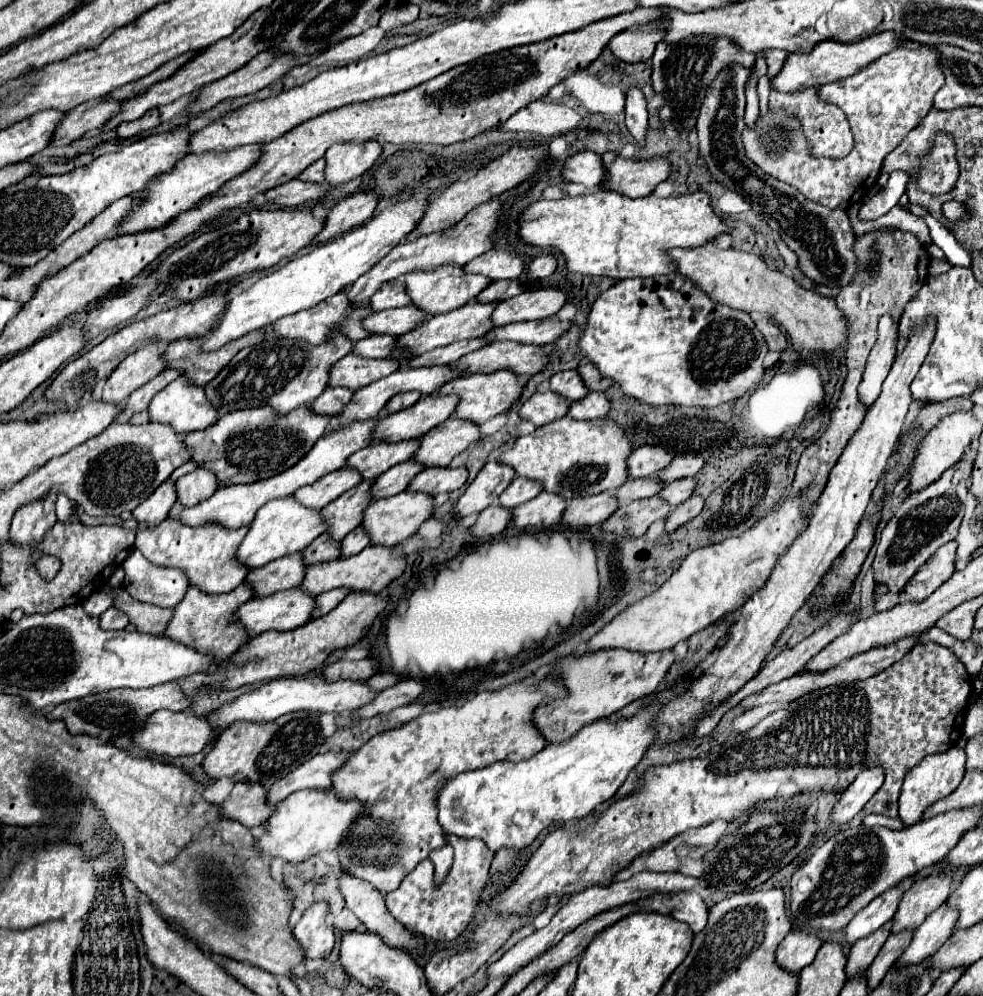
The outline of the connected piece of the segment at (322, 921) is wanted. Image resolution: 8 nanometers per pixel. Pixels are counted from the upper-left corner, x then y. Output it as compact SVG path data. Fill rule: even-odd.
M316 903L302 915L302 919L292 931L296 941L304 949L306 959L326 957L334 947L334 929L326 923L326 917L328 917L326 903Z

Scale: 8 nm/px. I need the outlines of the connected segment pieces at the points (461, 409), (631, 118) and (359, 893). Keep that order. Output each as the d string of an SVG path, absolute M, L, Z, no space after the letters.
M496 371L492 375L468 375L468 377L458 377L454 381L444 383L442 387L438 387L434 391L434 395L456 395L458 397L458 405L452 413L454 419L464 419L470 423L484 423L490 417L500 415L502 411L506 411L516 397L522 393L522 385L518 383L518 379L514 375L510 375L510 371Z
M632 87L626 95L626 127L630 135L636 139L638 147L646 145L648 135L648 111L646 111L646 99L638 87Z
M342 873L340 889L344 893L346 905L352 913L366 925L368 931L378 933L384 943L400 947L402 951L424 951L424 939L410 935L386 909L384 895L378 893L372 885Z

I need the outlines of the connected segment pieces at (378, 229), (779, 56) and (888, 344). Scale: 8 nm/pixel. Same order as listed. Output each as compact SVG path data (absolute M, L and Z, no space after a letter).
M410 199L396 203L382 211L378 217L372 217L368 223L340 235L326 245L316 247L308 255L296 257L278 271L258 279L250 289L232 297L222 311L218 323L202 337L202 351L216 351L228 341L234 341L250 331L272 325L276 319L294 315L298 311L310 309L316 303L336 295L338 291L352 285L360 275L364 275L372 265L376 265L392 247L406 239L406 235L414 229L414 223L422 217L426 207L426 199Z
M764 51L764 57L768 63L768 79L772 83L774 77L780 73L780 69L784 67L784 59L788 57L788 51Z
M884 315L878 325L878 341L868 357L866 371L858 387L860 401L866 405L872 405L880 395L882 381L886 379L896 357L896 339L898 339L898 325L888 315Z

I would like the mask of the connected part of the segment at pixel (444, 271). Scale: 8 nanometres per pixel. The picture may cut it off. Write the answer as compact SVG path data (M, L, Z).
M440 267L440 271L408 273L404 279L406 279L406 293L410 295L412 305L432 317L466 305L490 283L490 279L484 279L484 275L466 275L462 267Z

